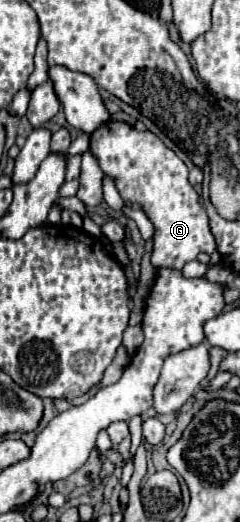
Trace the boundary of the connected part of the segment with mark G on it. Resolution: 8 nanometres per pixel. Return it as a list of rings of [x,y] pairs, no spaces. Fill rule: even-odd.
[[[106,121],[102,127],[98,127],[90,135],[90,153],[98,159],[102,171],[116,181],[116,189],[120,191],[120,197],[125,202],[138,203],[144,209],[146,217],[152,221],[154,225],[152,265],[154,267],[180,269],[184,267],[184,263],[196,259],[198,253],[208,253],[208,255],[214,253],[216,243],[214,243],[214,235],[210,233],[208,215],[206,215],[206,209],[198,201],[198,193],[188,183],[188,167],[152,131],[138,131],[132,125],[122,123],[122,121]]]

